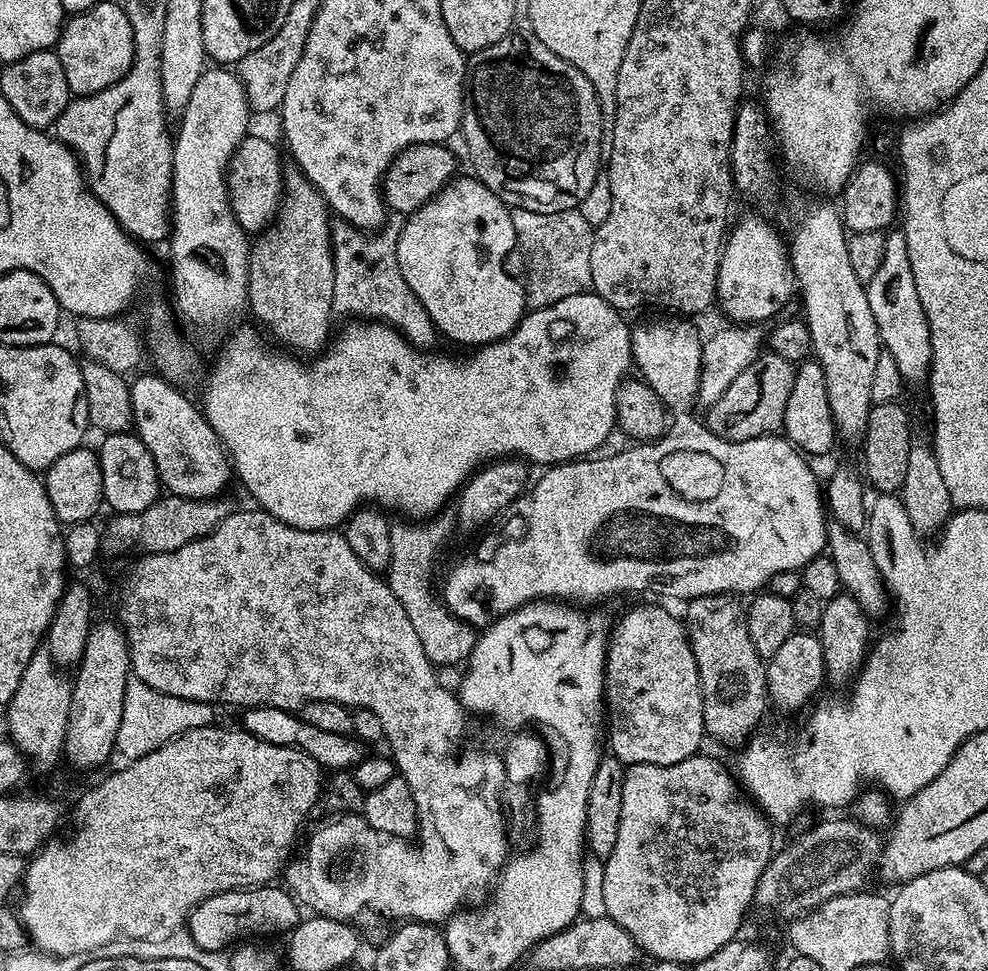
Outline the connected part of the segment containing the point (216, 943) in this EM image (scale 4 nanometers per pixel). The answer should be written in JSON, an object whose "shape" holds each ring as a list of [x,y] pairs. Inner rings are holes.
{"shape":[[[253,886],[243,890],[233,890],[230,892],[218,892],[214,896],[207,898],[196,905],[188,914],[186,929],[192,934],[193,940],[208,952],[216,952],[219,948],[235,945],[247,932],[256,932],[259,928],[285,928],[291,930],[296,927],[301,919],[302,912],[298,907],[297,901],[283,887],[276,886]]]}

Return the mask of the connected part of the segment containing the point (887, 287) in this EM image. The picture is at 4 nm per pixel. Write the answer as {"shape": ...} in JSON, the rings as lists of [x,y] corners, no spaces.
{"shape":[[[889,231],[886,235],[886,250],[878,265],[878,274],[867,284],[870,314],[878,326],[883,351],[894,358],[898,374],[909,384],[927,381],[932,367],[932,335],[922,302],[918,298],[918,286],[914,286],[914,270],[910,270],[910,256],[906,254],[906,238],[903,231]]]}

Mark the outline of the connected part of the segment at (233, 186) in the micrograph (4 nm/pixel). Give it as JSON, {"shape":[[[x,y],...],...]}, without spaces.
{"shape":[[[249,134],[244,137],[226,173],[228,181],[228,205],[232,207],[234,218],[244,227],[245,233],[259,234],[268,227],[278,211],[278,201],[282,196],[282,175],[276,161],[276,148],[264,136]]]}

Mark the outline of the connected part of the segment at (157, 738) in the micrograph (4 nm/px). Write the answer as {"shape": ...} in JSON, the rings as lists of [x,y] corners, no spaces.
{"shape":[[[129,679],[115,751],[121,752],[128,762],[138,760],[141,756],[149,756],[151,752],[161,748],[163,744],[169,744],[177,736],[183,736],[195,728],[209,727],[213,723],[212,712],[213,705],[205,704],[203,700],[187,700],[185,696],[154,690],[141,680]]]}

